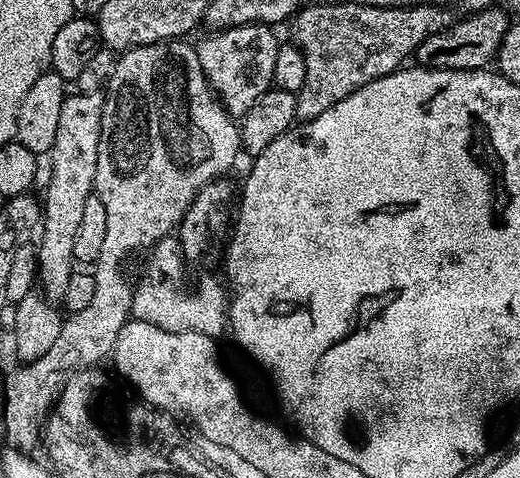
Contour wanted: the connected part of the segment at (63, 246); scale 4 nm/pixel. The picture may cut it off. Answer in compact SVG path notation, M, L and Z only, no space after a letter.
M67 94L64 109L60 109L60 121L56 128L56 141L48 152L50 159L50 180L46 183L46 196L41 196L42 218L40 220L40 235L42 240L36 243L36 283L41 294L50 301L61 301L64 289L68 285L68 277L76 270L74 246L76 245L76 229L80 229L80 213L84 213L84 201L94 190L96 177L96 153L100 145L102 132L102 104L101 94Z

